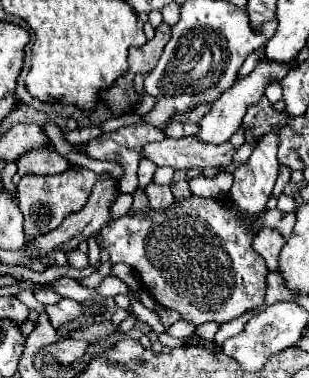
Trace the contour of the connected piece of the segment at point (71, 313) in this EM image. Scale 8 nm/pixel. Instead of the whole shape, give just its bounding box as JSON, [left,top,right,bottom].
[45,299,83,329]

